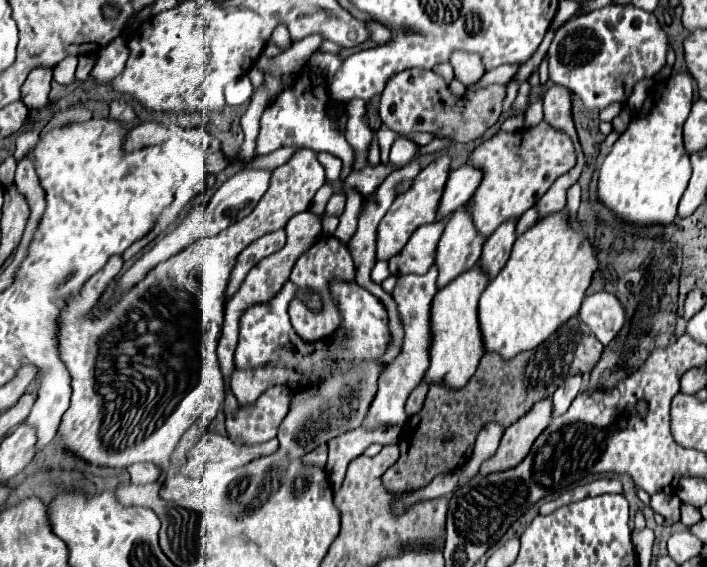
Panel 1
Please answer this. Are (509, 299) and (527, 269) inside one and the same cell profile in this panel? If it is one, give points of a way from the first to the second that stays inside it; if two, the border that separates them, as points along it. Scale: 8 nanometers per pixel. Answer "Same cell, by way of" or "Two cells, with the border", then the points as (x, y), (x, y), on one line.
Same cell, by way of (513, 284)

